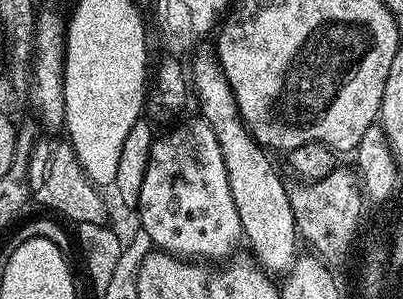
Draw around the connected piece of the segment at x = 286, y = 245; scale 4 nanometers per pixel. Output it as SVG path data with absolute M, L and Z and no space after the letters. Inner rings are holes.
M200 47L195 50L192 59L190 89L193 94L196 92L196 101L200 104L199 116L214 129L222 149L230 193L234 198L235 210L238 211L241 232L252 247L251 254L266 273L285 274L292 268L298 256L298 234L289 188L285 187L270 161L271 156L263 146L257 144L253 134L242 121L236 100L230 91L230 83L218 63L215 52L211 48Z

